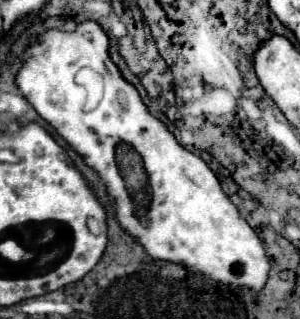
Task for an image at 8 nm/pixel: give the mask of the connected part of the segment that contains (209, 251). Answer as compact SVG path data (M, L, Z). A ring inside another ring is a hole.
M83 22L77 26L75 32L49 30L39 38L37 44L25 50L25 60L17 74L17 86L21 94L31 102L31 106L37 110L37 114L51 128L55 128L55 132L85 160L89 168L93 168L101 176L103 184L107 186L107 194L113 202L115 218L119 226L147 252L147 256L151 256L153 260L181 264L189 272L203 274L227 288L245 286L255 296L259 296L259 292L267 284L271 270L263 242L259 240L255 230L247 224L247 220L239 216L235 204L225 196L213 170L197 154L179 146L175 136L157 118L153 118L147 112L145 104L139 98L139 92L129 82L123 80L117 66L111 62L107 54L107 46L109 46L107 34L95 22ZM119 142L127 142L135 146L135 150L141 154L145 162L145 170L153 188L153 202L151 202L151 210L147 212L149 218L147 224L141 224L141 220L135 218L131 210L131 200L123 186L123 178L115 162L115 146Z

